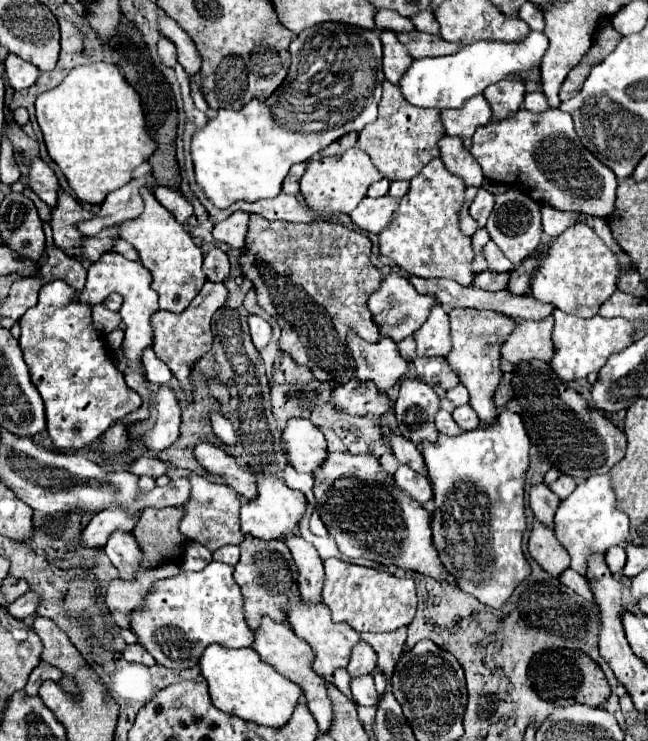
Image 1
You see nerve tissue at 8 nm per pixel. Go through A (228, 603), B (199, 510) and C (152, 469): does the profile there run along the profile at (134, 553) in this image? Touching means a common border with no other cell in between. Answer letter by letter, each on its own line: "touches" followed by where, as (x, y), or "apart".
A: apart
B: apart
C: apart

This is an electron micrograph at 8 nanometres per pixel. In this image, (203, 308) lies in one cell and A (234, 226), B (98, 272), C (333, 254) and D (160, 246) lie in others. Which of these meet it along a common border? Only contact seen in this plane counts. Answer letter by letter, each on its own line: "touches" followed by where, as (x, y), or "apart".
A: apart
B: touches (151, 326)
C: apart
D: touches (187, 306)

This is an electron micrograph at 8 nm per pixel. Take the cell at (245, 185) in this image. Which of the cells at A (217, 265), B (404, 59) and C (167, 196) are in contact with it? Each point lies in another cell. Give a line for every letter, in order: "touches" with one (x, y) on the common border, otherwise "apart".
A: apart
B: touches (382, 54)
C: apart

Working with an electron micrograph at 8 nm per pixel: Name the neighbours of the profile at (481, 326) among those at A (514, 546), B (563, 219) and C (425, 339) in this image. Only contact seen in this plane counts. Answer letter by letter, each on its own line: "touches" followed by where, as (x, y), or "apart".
A: touches (493, 422)
B: apart
C: touches (450, 334)

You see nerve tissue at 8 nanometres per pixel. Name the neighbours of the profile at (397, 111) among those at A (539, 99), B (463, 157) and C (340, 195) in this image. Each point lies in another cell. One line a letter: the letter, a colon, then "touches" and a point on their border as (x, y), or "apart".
A: apart
B: touches (439, 146)
C: touches (370, 160)

